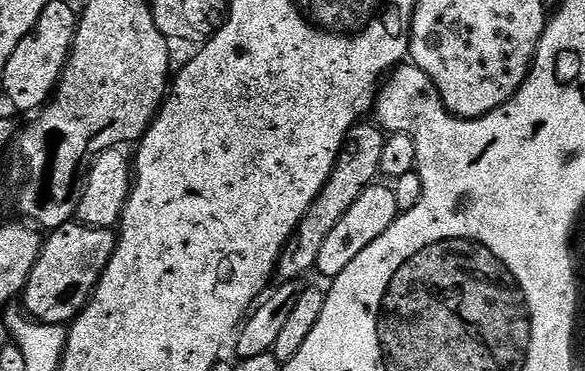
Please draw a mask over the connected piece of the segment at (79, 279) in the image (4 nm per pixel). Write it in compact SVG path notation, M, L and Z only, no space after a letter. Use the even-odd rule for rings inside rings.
M71 221L60 225L56 230L45 236L42 244L42 252L32 269L32 273L26 282L20 296L25 314L33 319L35 323L47 323L61 327L74 322L74 318L86 308L86 302L94 293L94 286L100 281L108 261L112 257L116 246L116 235L109 227L96 229L95 227L84 227L77 221Z

